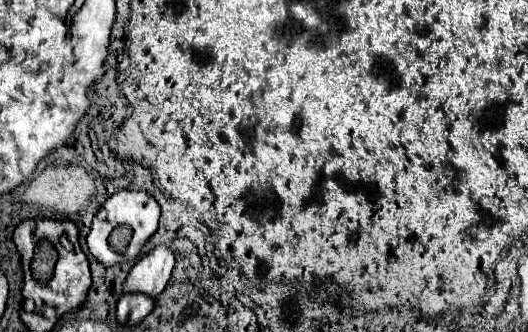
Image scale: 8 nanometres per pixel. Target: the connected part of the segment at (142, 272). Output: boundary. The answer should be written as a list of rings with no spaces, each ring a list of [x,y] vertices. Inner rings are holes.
[[[158,246],[140,258],[130,270],[126,282],[122,284],[122,292],[140,292],[150,298],[158,298],[168,284],[170,272],[174,268],[174,254],[168,246]]]

